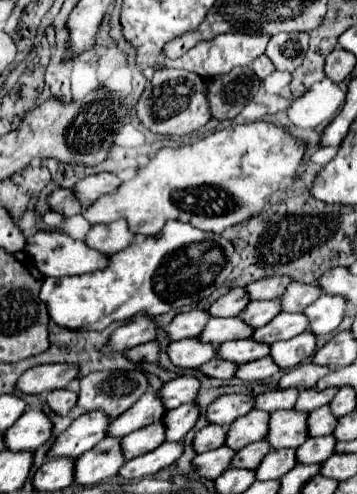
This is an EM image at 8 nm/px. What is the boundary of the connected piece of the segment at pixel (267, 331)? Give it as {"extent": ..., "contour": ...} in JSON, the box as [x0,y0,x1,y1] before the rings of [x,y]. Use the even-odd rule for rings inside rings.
{"extent":[252,312,308,344],"contour":[[[280,312],[276,318],[272,318],[272,322],[254,330],[252,338],[264,344],[274,344],[278,340],[290,340],[302,334],[306,328],[308,328],[308,318],[304,314]]]}

